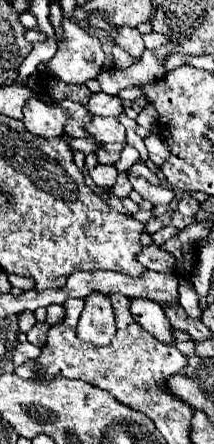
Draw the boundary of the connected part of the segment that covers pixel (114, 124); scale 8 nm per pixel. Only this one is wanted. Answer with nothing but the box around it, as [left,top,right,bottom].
[85,117,125,143]

